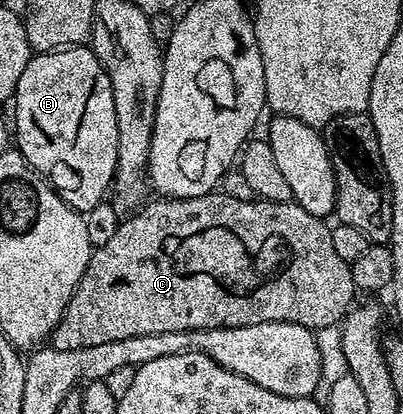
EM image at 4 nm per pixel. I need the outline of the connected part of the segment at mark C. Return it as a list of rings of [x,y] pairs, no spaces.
[[[211,193],[209,195],[201,195],[200,197],[188,197],[187,199],[168,199],[165,197],[155,198],[155,203],[150,203],[146,208],[135,210],[131,219],[123,218],[115,227],[112,237],[108,237],[108,241],[95,246],[90,253],[88,261],[88,269],[84,269],[84,277],[80,277],[80,281],[76,285],[76,289],[72,293],[72,297],[68,301],[68,305],[64,309],[64,313],[60,317],[58,324],[54,326],[54,332],[50,334],[48,340],[49,346],[56,349],[88,349],[92,345],[108,345],[108,341],[124,341],[124,337],[148,337],[148,333],[180,333],[181,331],[207,331],[208,329],[216,329],[217,327],[243,327],[244,325],[260,325],[268,321],[280,321],[281,323],[295,323],[296,325],[304,325],[311,329],[319,327],[338,327],[342,320],[346,317],[346,312],[351,310],[352,304],[355,302],[356,288],[352,281],[352,273],[350,272],[350,264],[344,261],[344,257],[336,254],[336,248],[332,246],[332,233],[330,232],[331,224],[326,219],[317,219],[312,217],[312,213],[308,213],[308,209],[300,209],[300,205],[293,201],[288,203],[277,203],[276,201],[268,201],[267,199],[259,199],[257,197],[246,199],[237,199],[234,195],[218,195],[219,193]]]

